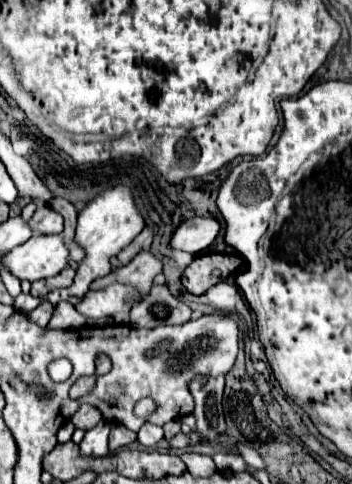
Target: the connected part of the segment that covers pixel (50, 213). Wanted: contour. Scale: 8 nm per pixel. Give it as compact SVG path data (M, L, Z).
M40 205L38 211L34 213L34 217L30 219L30 227L32 227L34 231L38 231L38 233L46 233L46 235L62 233L64 217L62 217L58 211Z

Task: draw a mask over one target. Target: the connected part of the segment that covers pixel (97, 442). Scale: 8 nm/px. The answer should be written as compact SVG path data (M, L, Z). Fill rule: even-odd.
M100 421L96 427L88 429L82 443L80 443L80 451L86 457L102 457L108 455L108 435L110 435L110 423L108 421Z

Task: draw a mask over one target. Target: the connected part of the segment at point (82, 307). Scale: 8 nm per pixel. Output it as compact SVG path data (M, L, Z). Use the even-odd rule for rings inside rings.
M112 283L100 291L88 291L84 301L76 307L78 313L90 319L112 317L118 325L130 323L130 309L134 303L140 303L146 295L138 289L122 283Z

